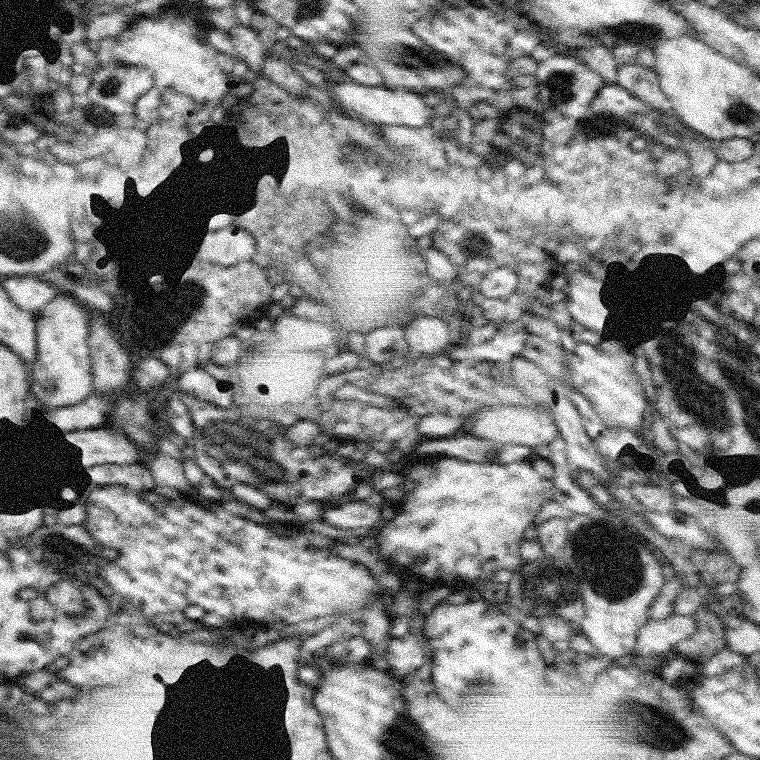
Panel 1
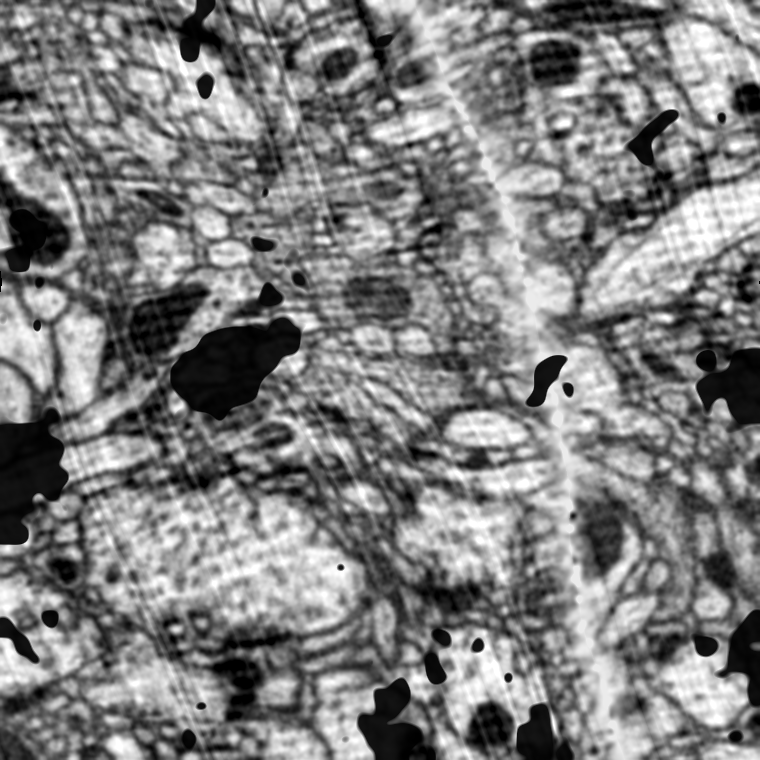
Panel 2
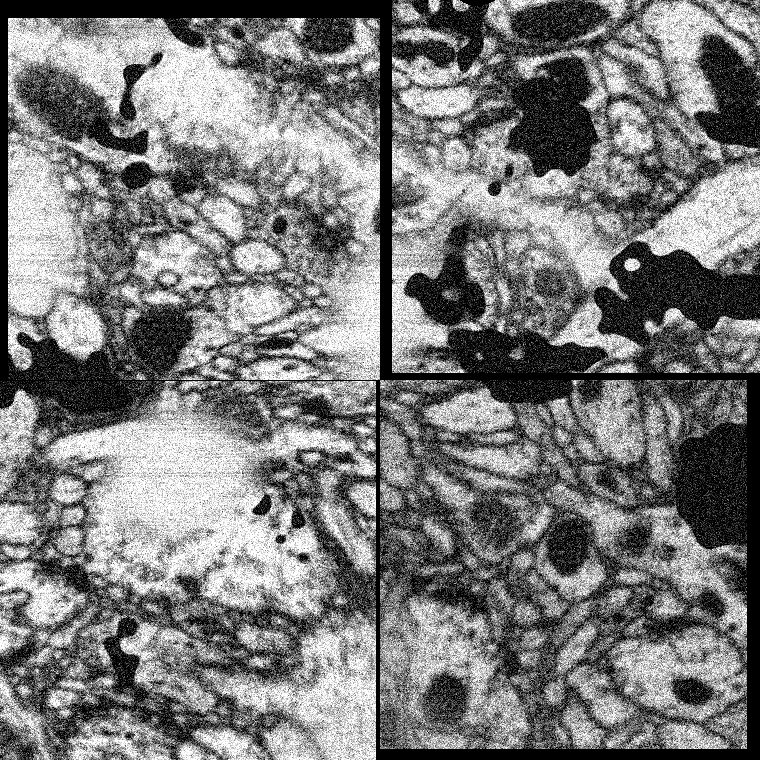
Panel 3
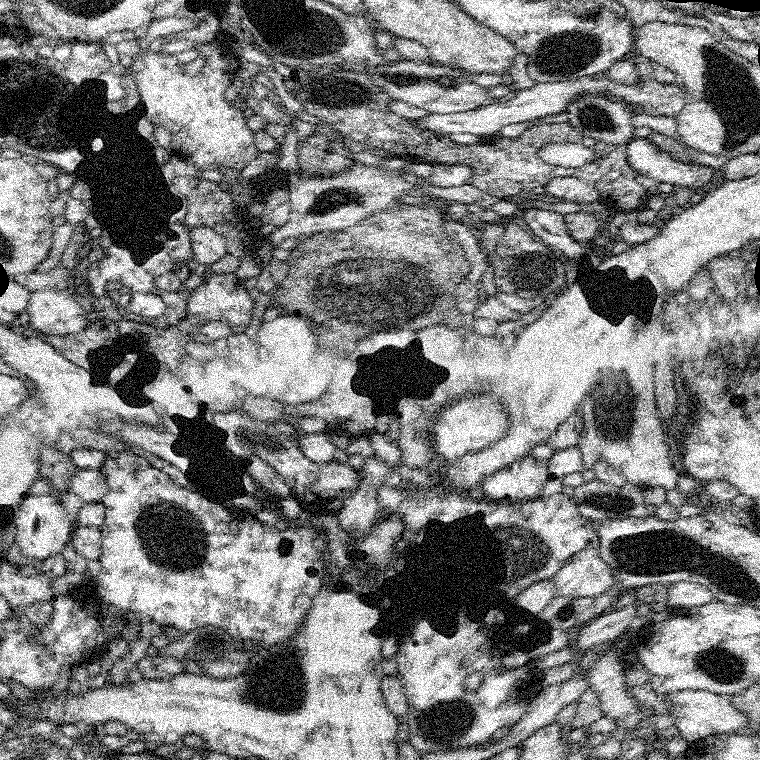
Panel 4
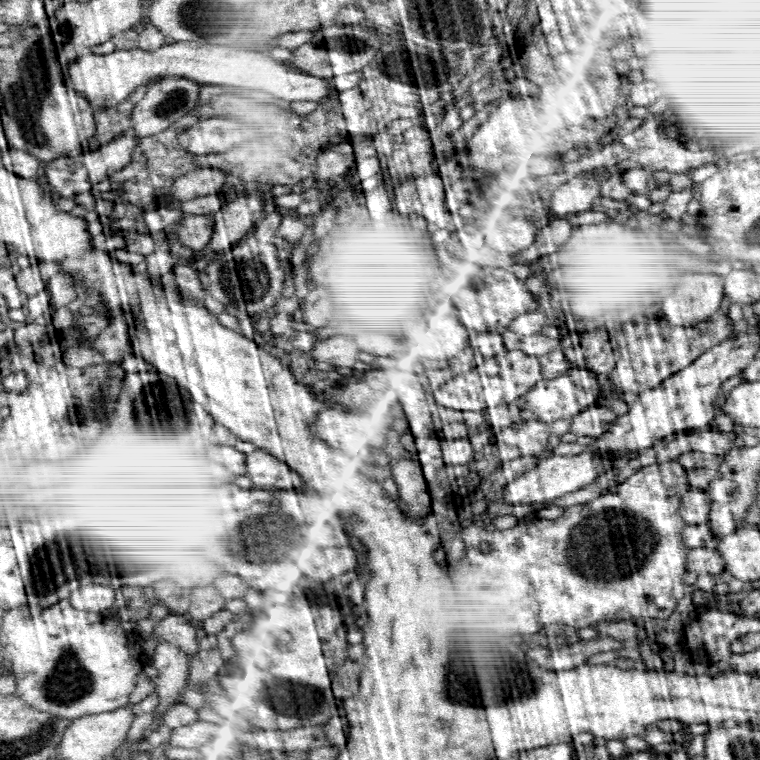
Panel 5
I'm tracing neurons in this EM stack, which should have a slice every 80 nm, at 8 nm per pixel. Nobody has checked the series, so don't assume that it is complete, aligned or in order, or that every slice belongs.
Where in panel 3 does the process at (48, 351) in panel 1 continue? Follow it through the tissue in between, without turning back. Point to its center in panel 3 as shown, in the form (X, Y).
(77, 327)

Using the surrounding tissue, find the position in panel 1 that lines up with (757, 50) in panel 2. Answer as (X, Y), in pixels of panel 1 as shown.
(739, 62)

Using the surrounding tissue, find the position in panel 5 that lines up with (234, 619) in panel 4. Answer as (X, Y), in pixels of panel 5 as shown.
(535, 616)

